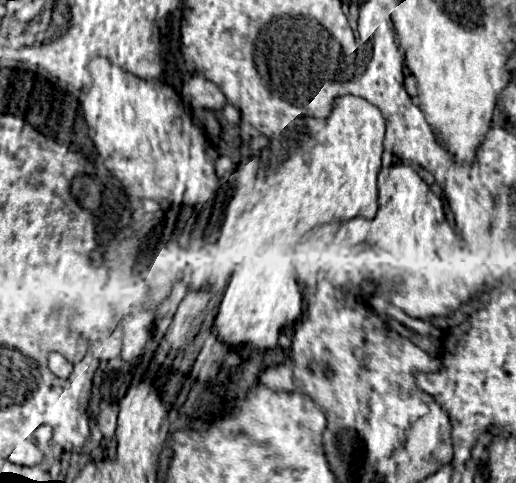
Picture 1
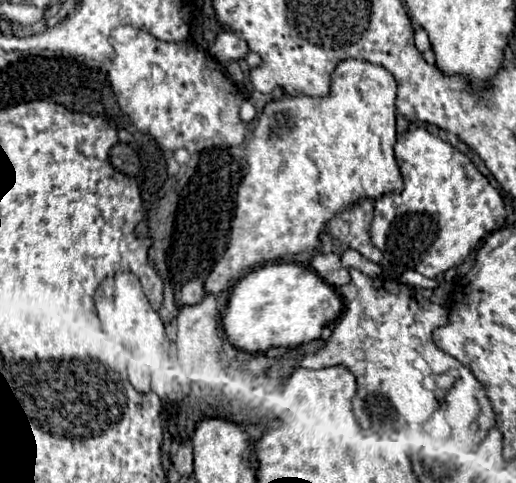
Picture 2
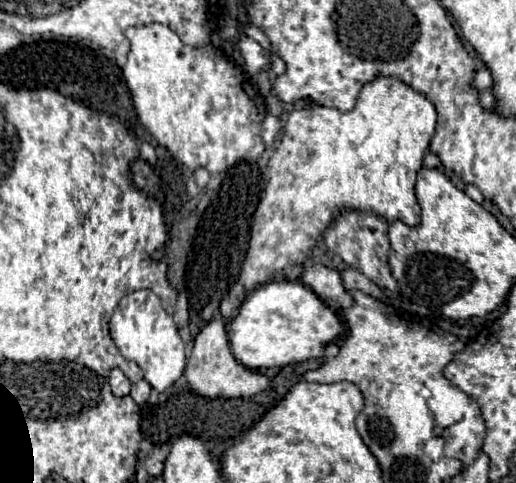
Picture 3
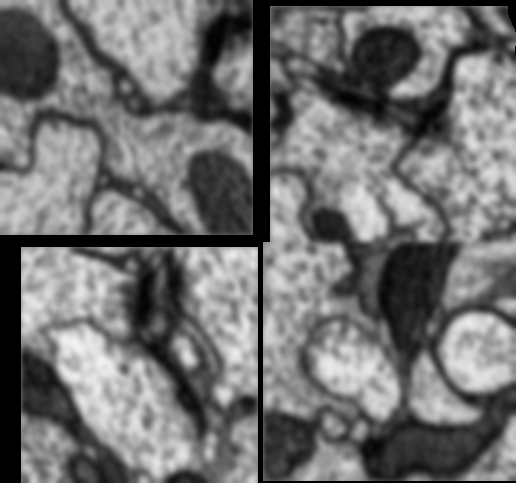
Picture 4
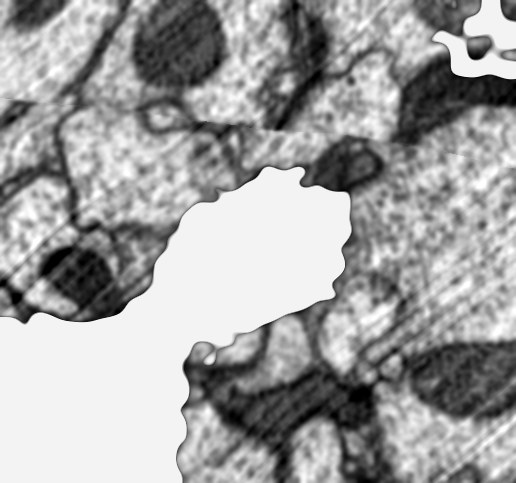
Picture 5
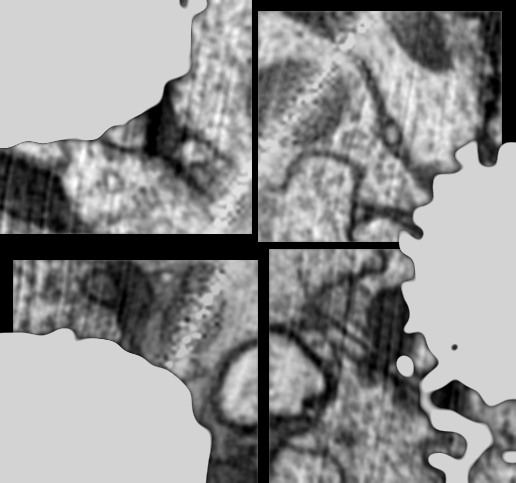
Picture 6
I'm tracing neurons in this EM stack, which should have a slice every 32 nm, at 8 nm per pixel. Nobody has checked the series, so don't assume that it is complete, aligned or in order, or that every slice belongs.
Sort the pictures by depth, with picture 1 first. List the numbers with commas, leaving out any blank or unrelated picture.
1, 6, 2, 5, 3, 4

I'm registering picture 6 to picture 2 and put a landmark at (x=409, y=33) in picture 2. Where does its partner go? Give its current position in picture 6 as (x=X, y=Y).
(x=381, y=127)

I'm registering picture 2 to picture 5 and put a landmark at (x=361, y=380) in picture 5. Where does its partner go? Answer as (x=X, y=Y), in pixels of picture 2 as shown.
(x=166, y=391)

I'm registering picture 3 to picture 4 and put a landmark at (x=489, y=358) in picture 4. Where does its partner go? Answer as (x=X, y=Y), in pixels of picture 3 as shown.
(x=286, y=335)

